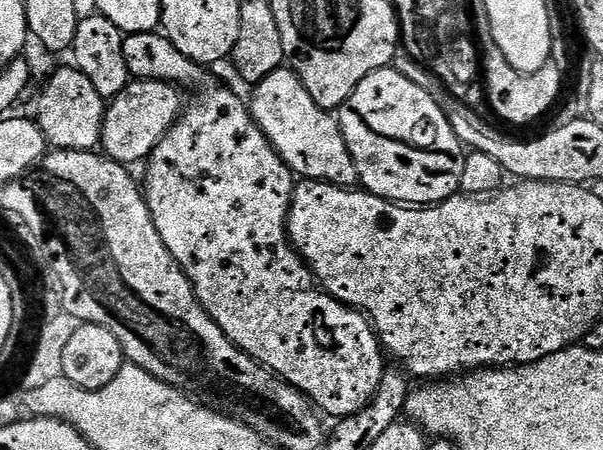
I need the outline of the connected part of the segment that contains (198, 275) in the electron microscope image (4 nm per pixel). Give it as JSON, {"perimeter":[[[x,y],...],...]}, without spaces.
{"perimeter":[[[161,32],[152,34],[128,34],[123,37],[122,47],[124,48],[124,64],[128,64],[131,75],[138,80],[149,80],[151,82],[169,82],[171,86],[177,86],[183,91],[195,90],[194,99],[189,99],[188,105],[174,121],[173,128],[165,134],[156,144],[156,148],[149,156],[146,166],[146,186],[144,182],[144,197],[152,220],[156,224],[156,232],[160,232],[160,240],[172,252],[178,267],[186,273],[186,279],[194,287],[194,295],[198,297],[198,303],[208,312],[208,316],[222,329],[222,335],[231,342],[233,346],[253,358],[260,366],[265,366],[271,374],[279,377],[288,385],[294,387],[301,394],[305,394],[307,399],[323,415],[331,414],[331,419],[337,420],[347,418],[356,412],[363,410],[374,398],[378,391],[378,385],[384,373],[382,358],[384,351],[378,341],[378,336],[374,332],[374,327],[370,325],[367,315],[360,310],[353,310],[351,306],[346,306],[343,302],[338,302],[331,298],[329,294],[323,292],[310,267],[298,257],[298,251],[290,245],[286,232],[286,217],[290,214],[290,201],[294,198],[294,188],[296,185],[296,175],[294,171],[287,168],[282,162],[282,157],[272,148],[272,144],[264,136],[264,132],[254,122],[250,114],[247,103],[242,102],[226,86],[221,86],[216,79],[210,75],[211,71],[205,66],[199,66],[197,62],[188,60],[186,56],[174,47]]]}

